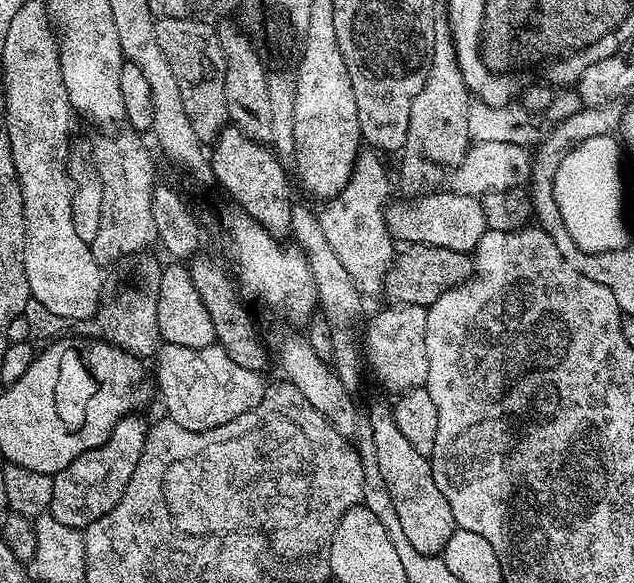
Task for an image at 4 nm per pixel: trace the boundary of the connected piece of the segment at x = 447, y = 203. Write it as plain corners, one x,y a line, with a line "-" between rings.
427,192
413,200
402,200
406,202
391,201
386,208
386,223
390,234
402,244
413,244
423,242
429,246
440,248
452,248
452,252
464,252
470,254
480,244
480,236
484,236
487,230
486,217
482,207
481,197
473,198
467,194
456,194
453,192

